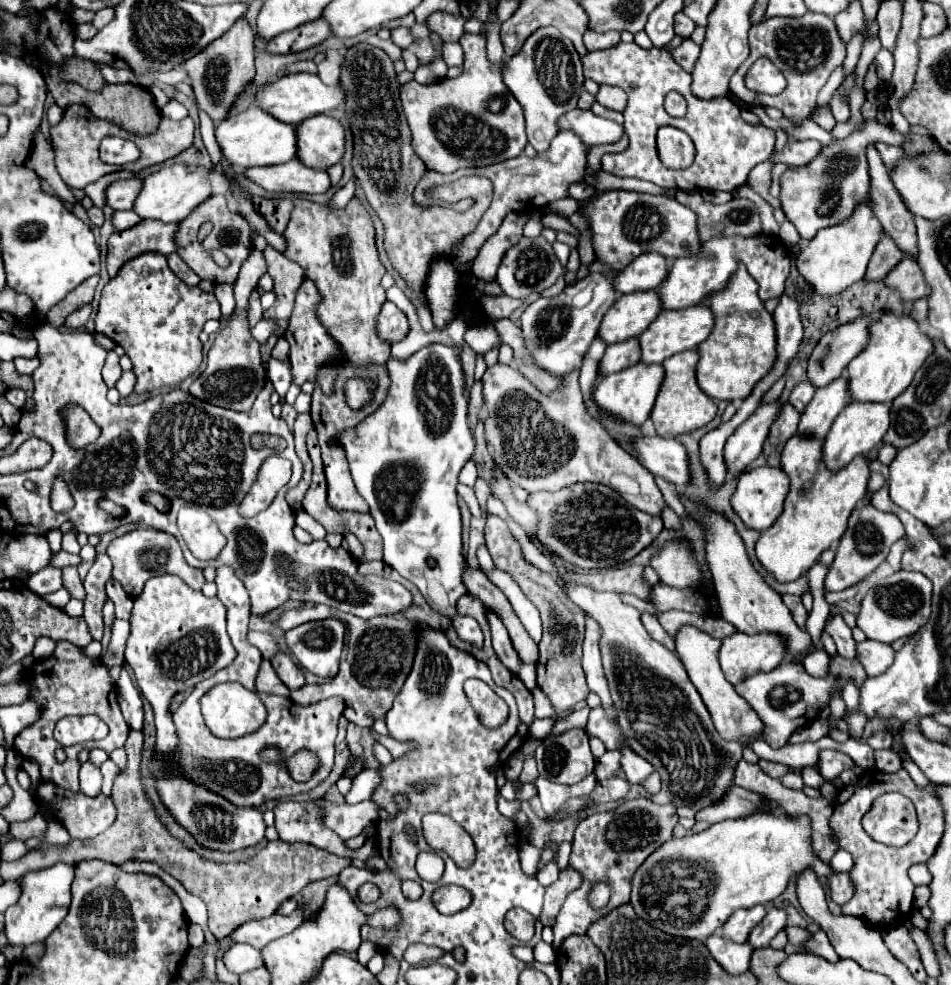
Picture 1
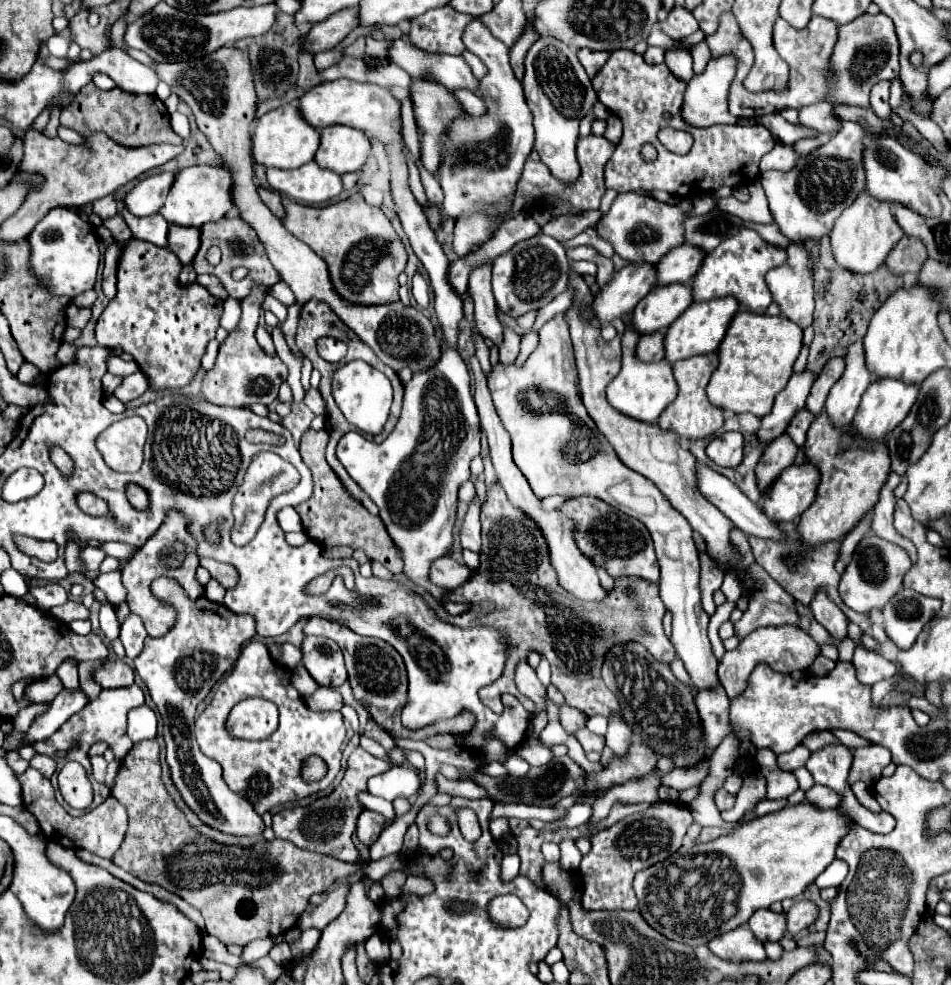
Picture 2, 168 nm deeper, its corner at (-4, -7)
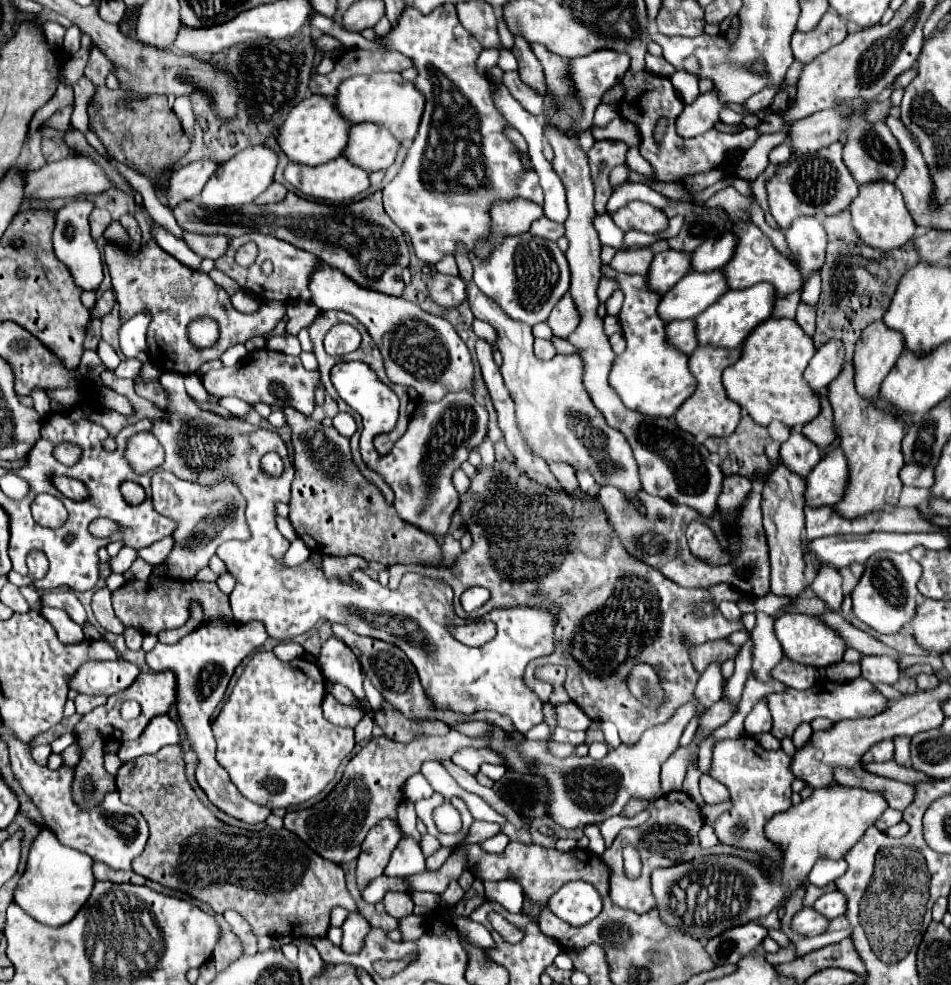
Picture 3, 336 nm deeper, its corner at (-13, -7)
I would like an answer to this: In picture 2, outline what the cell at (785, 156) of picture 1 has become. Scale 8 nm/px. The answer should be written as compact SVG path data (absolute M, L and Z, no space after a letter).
M777 143L773 147L773 151L769 151L767 155L761 157L761 171L769 171L769 169L779 169L779 171L789 171L793 169L795 161L799 159L799 155L793 151L791 145L781 145Z

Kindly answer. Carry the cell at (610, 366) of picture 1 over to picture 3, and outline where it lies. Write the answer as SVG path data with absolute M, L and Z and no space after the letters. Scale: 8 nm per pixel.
M682 321L682 323L670 323L666 325L666 343L670 343L674 349L682 351L684 355L690 355L698 343L694 339L694 321Z

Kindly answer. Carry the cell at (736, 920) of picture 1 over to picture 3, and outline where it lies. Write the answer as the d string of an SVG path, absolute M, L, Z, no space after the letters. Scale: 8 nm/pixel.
M806 907L792 917L790 925L792 925L794 933L798 933L802 937L814 937L828 929L828 919L822 919L822 915L816 915L816 911L812 907Z

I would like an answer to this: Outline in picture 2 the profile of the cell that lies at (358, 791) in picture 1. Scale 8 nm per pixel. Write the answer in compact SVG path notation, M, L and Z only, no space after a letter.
M393 767L387 773L369 779L369 793L387 801L395 801L397 797L409 799L419 791L419 787L421 779L411 767Z

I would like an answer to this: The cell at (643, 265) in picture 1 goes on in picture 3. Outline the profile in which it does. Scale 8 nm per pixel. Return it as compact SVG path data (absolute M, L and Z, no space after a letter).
M726 231L718 239L708 239L706 243L702 243L702 247L698 247L692 253L692 269L700 273L722 269L730 261L734 247L736 247L736 239L732 231Z

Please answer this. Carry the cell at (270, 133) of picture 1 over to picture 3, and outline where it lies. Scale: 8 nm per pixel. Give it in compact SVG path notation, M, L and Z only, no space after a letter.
M312 95L304 101L300 101L292 111L288 113L286 121L278 127L276 143L280 151L292 161L300 165L322 165L342 153L342 147L346 147L350 125L338 115L334 101L324 99L320 95Z

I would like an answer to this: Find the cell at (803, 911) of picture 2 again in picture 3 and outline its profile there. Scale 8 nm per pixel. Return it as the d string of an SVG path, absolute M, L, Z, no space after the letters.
M832 891L832 893L824 893L812 907L814 911L818 911L822 917L826 919L834 919L838 915L844 915L846 911L846 897L840 891Z

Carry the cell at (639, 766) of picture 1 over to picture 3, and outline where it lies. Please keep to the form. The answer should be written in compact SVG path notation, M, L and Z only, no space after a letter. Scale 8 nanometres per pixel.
M611 722L601 723L600 730L604 734L605 741L612 748L616 748L621 744L616 726Z

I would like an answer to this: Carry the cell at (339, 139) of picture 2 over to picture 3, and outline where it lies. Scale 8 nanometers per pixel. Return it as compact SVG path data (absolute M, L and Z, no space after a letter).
M358 123L350 127L348 145L342 155L356 167L372 173L392 165L398 151L396 139L376 123Z

